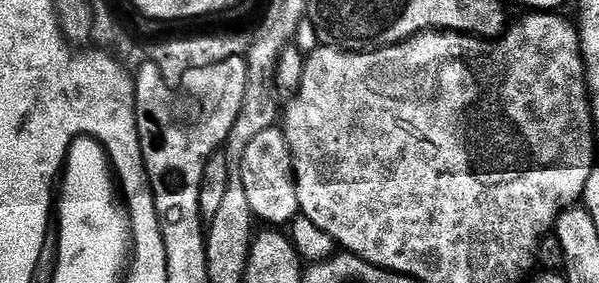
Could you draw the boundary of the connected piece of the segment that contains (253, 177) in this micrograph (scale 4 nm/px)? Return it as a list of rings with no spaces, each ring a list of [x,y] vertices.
[[[275,128],[260,132],[252,144],[248,144],[248,152],[244,152],[241,164],[244,192],[248,192],[248,204],[252,204],[252,212],[259,223],[268,223],[271,227],[282,228],[293,223],[299,217],[298,185],[294,182],[294,161],[286,135]]]

